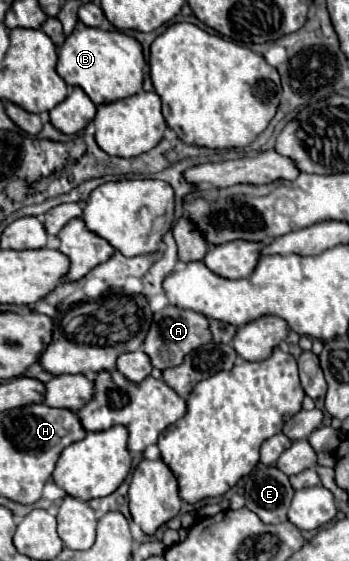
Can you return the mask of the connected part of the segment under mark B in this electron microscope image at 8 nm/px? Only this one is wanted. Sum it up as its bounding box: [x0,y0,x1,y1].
[57,27,143,105]

